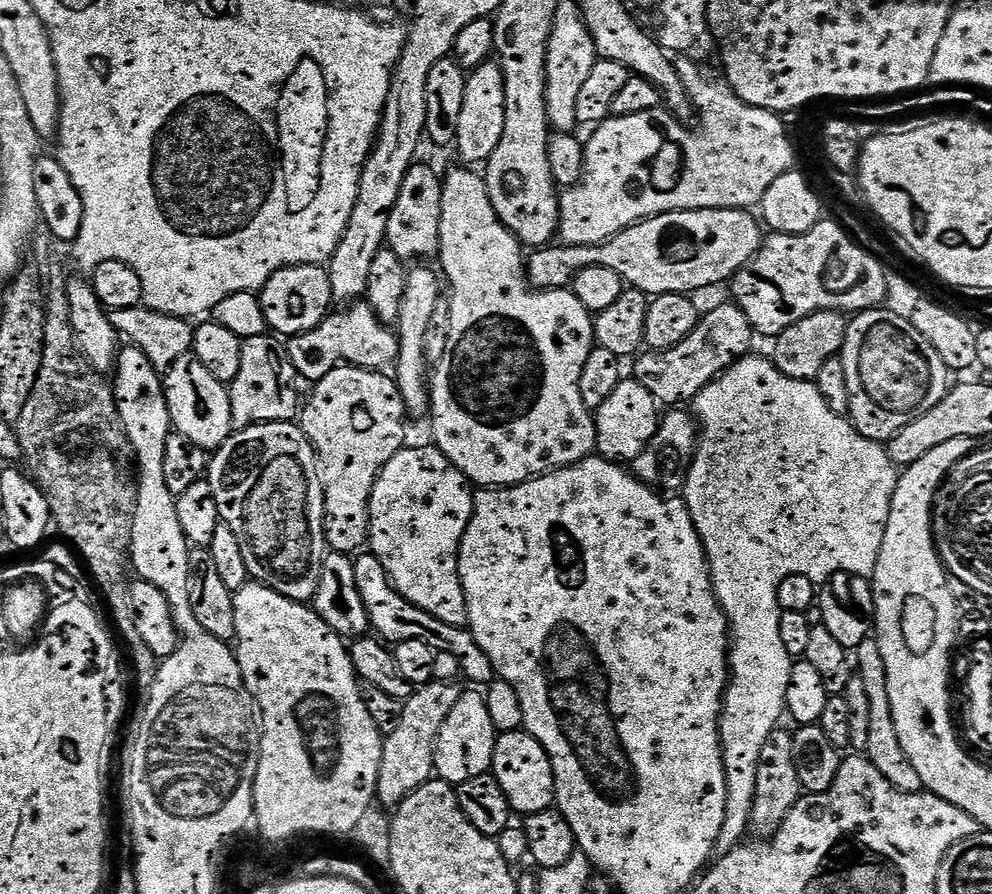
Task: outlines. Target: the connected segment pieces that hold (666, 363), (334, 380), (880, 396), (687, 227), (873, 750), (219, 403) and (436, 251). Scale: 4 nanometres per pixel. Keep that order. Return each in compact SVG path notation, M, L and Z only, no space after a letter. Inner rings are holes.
M735 302L727 303L720 304L709 312L705 311L700 317L698 326L690 334L690 338L678 342L678 346L665 352L648 350L635 357L634 379L642 382L642 386L646 386L650 394L654 394L657 404L661 406L691 405L696 395L710 381L717 380L741 356L747 356L753 351L752 323Z
M341 366L330 370L326 378L315 381L308 405L303 405L298 416L299 427L312 441L322 469L324 481L324 542L333 552L356 554L368 544L370 522L370 494L378 474L405 447L408 432L404 429L406 413L404 399L391 375L371 368Z
M877 306L867 312L857 312L848 320L848 333L844 339L842 359L846 366L846 386L850 386L850 410L848 416L852 425L866 438L877 442L891 440L902 426L910 426L914 418L922 418L926 410L934 410L938 402L948 393L950 373L938 358L934 346L918 334L907 315L899 316L896 312L887 312L887 307Z
M703 208L702 210L682 210L667 212L639 220L634 226L614 234L611 240L590 246L574 246L563 242L555 246L535 249L527 257L528 283L537 290L545 288L568 288L582 270L590 270L590 266L606 266L606 270L614 270L625 285L645 292L649 298L683 292L697 294L711 284L727 285L736 273L741 272L756 257L762 243L760 228L762 224L751 211L743 208Z
M875 639L863 640L854 649L854 660L858 665L858 675L866 686L866 695L870 698L870 739L866 741L863 751L868 761L876 767L878 774L890 782L899 792L925 791L922 777L914 770L914 762L906 758L906 750L902 750L902 742L898 742L898 730L894 726L894 714L890 710L890 690L886 682L886 662L882 658L882 650Z
M195 354L178 358L171 370L163 373L162 379L173 429L206 450L222 447L234 431L229 389L218 382L218 378L214 378L214 374L210 374L202 362L198 362Z
M421 162L413 163L412 169L402 182L402 190L398 194L398 202L394 202L394 210L390 210L390 222L386 226L388 235L386 244L398 258L405 262L428 262L440 254L440 223L442 222L442 190L441 177L436 177L432 168Z

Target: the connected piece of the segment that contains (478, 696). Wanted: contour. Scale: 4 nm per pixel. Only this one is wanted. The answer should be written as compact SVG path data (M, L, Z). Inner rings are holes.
M468 690L461 691L458 703L454 706L454 710L450 710L450 714L446 717L446 722L442 722L442 730L438 730L438 742L436 743L436 753L434 754L434 762L436 763L434 772L439 779L445 780L447 784L453 786L461 784L462 782L470 782L470 778L478 778L482 773L489 771L492 767L492 759L494 758L494 746L496 745L496 737L498 734L494 730L494 722L490 722L490 710L486 710L484 692L480 690L472 691L476 692L468 692Z

